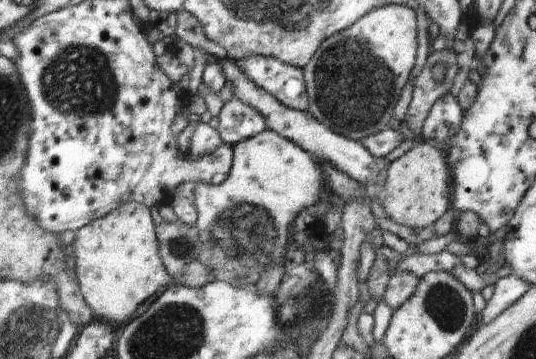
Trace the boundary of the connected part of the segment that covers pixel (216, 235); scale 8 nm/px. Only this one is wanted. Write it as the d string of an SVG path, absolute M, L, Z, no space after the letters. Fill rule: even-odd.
M264 130L258 135L240 141L233 146L231 171L220 185L194 182L194 203L196 207L196 228L200 235L201 246L196 245L197 261L205 266L207 280L224 281L234 287L255 285L268 265L284 253L290 243L288 235L290 223L295 221L300 211L311 208L322 199L326 181L319 162L313 159L302 147L282 138L278 133Z

